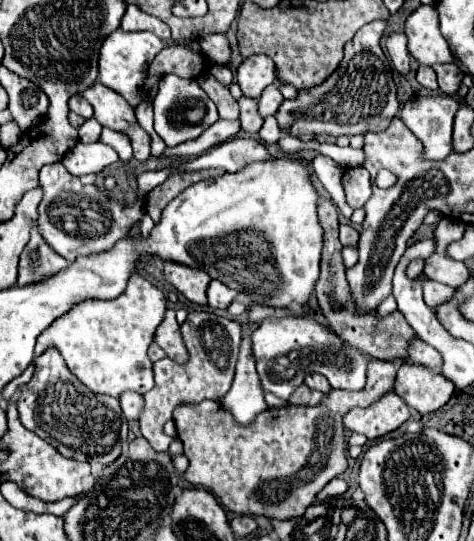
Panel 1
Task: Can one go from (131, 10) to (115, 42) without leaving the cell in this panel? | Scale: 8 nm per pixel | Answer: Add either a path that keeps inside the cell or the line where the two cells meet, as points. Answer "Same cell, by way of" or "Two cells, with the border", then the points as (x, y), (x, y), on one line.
Two cells, with the border (120, 28), (122, 31), (128, 33), (142, 31), (150, 32), (151, 34), (157, 35), (160, 39), (162, 39), (162, 41), (169, 41), (171, 38)

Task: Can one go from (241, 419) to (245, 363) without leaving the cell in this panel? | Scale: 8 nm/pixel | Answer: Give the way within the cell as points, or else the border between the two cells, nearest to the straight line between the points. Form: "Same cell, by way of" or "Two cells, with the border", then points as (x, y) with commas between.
Same cell, by way of (240, 388)

